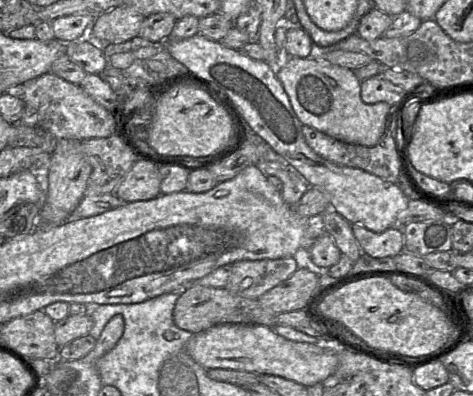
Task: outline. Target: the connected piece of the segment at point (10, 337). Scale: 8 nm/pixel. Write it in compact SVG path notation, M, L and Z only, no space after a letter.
M36 310L3 324L2 342L30 359L55 361L60 348L54 326L55 321L43 310Z

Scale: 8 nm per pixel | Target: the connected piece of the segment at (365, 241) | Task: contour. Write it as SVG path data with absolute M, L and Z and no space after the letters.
M352 224L352 231L362 253L374 258L394 257L404 250L402 228L373 232L360 224Z

